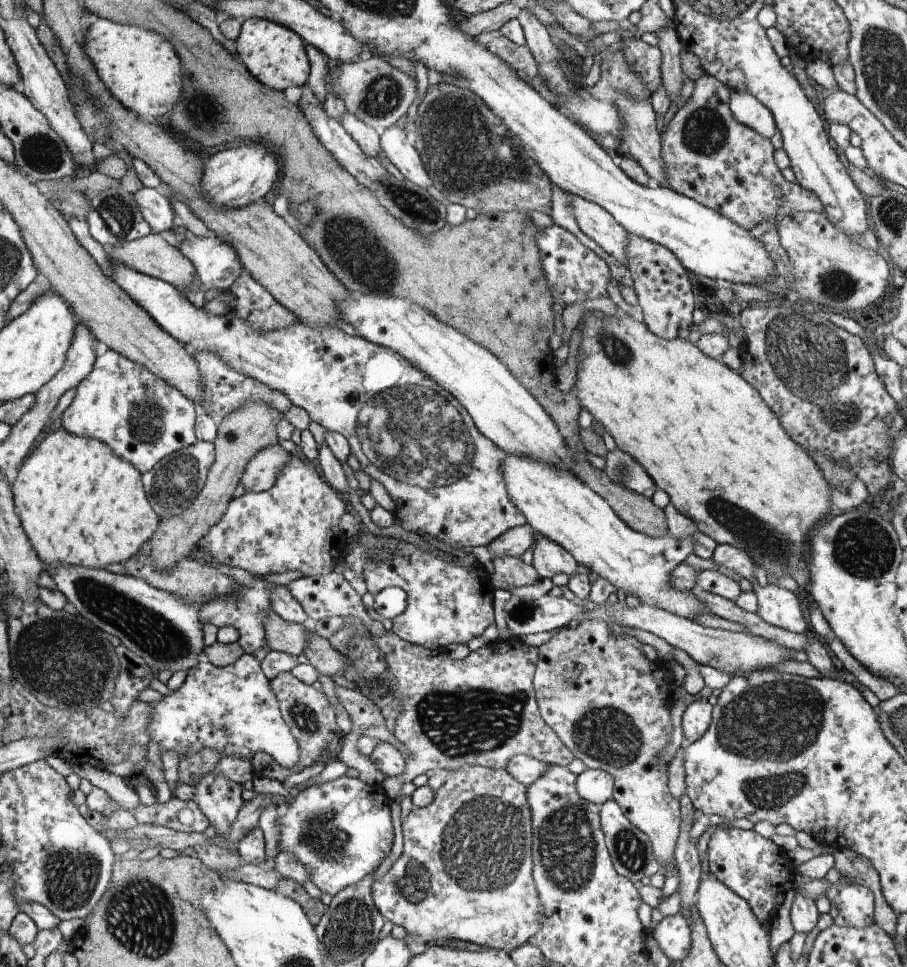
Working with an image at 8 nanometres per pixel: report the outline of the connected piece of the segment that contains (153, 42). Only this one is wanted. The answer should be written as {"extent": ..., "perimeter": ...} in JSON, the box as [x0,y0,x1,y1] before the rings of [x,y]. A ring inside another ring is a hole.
{"extent":[85,19,183,117],"perimeter":[[[98,19],[87,28],[85,48],[91,57],[95,71],[99,73],[109,93],[119,100],[127,109],[140,117],[161,117],[168,114],[183,92],[183,62],[173,44],[170,44],[160,33],[136,25],[123,25],[110,19]]]}

